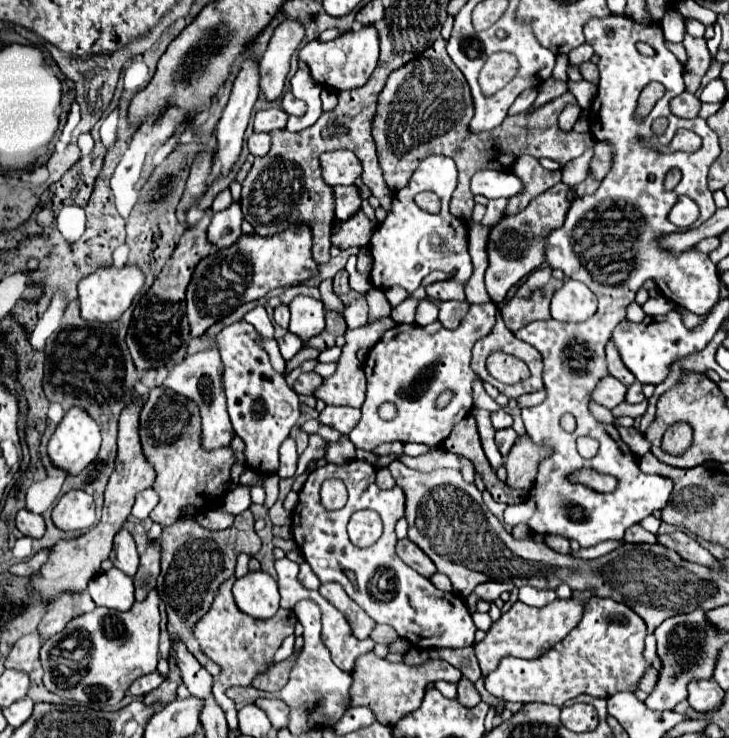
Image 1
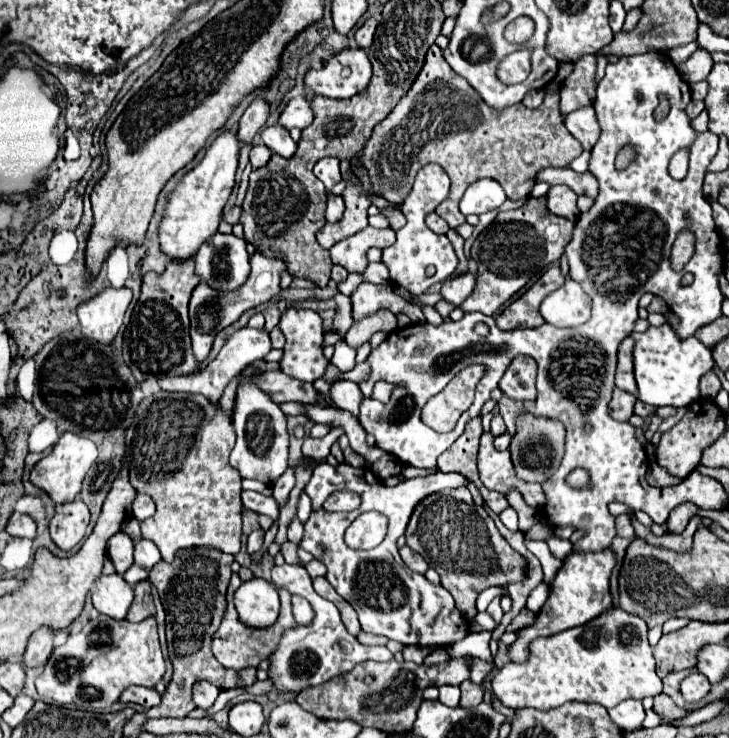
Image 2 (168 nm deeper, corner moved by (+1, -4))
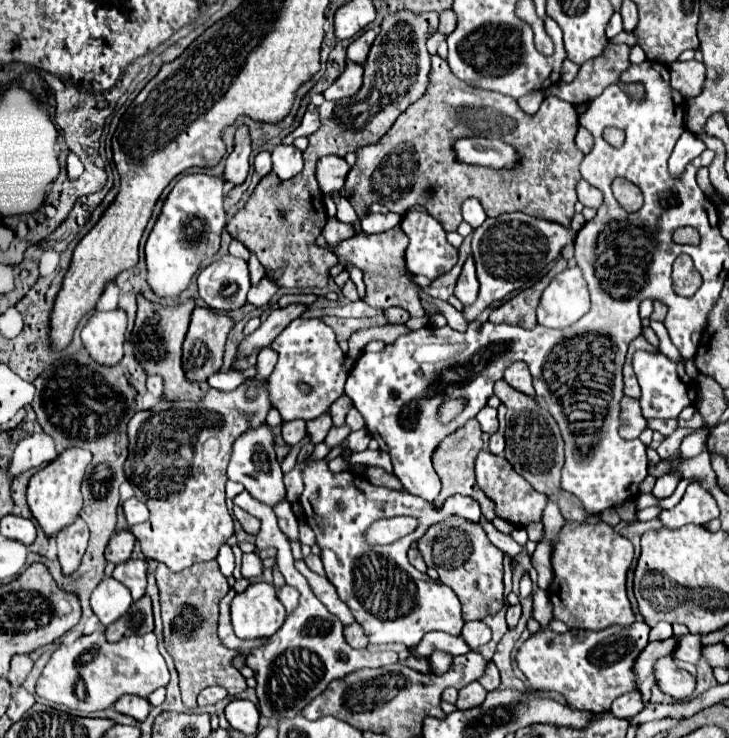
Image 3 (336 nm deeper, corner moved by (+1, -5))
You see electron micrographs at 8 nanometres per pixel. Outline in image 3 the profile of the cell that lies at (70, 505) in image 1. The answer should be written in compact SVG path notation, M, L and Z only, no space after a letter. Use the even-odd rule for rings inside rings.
M76 517L76 521L72 525L60 529L60 533L56 535L56 543L58 543L58 559L62 565L62 571L66 575L70 575L72 571L76 571L76 567L80 565L80 559L86 551L88 525L84 523L84 519Z

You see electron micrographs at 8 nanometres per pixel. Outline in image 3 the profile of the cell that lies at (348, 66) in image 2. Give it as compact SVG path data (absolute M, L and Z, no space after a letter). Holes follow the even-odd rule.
M348 63L346 69L344 69L344 73L322 95L328 101L338 101L338 99L344 99L344 97L352 97L362 87L362 75L364 75L362 65Z

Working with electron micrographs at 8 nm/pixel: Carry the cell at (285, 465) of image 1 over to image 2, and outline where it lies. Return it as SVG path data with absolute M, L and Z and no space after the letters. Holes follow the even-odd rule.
M288 468L280 478L278 478L278 482L272 486L274 488L274 500L276 500L276 504L278 506L284 506L286 502L288 502L288 494L290 494L290 490L294 488L294 470L292 468Z

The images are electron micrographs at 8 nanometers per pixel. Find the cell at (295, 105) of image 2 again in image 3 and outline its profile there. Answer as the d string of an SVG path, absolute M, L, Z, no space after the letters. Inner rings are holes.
M310 103L308 109L306 109L306 113L304 113L304 117L302 117L302 121L300 121L300 125L298 125L290 135L286 135L286 137L282 139L282 143L292 143L296 137L308 137L308 135L312 135L318 127L320 127L318 111L316 111L316 107Z

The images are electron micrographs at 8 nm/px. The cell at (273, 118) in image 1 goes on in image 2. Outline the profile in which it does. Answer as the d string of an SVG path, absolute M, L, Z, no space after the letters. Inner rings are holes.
M268 126L262 130L262 142L278 156L292 158L296 152L296 142L290 138L290 134L282 126Z

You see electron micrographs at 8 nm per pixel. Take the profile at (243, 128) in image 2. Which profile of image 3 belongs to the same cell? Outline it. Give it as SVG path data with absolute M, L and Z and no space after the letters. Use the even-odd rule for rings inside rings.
M238 125L236 135L234 135L234 149L226 159L226 169L224 169L224 179L232 185L244 183L250 167L250 153L252 153L252 143L250 143L250 129L246 125Z

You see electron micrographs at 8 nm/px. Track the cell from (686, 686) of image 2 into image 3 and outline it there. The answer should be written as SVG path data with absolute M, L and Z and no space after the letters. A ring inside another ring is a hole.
M664 657L668 659L666 663L662 663L662 659L656 663L656 681L660 685L660 689L668 695L672 695L674 699L686 699L694 693L696 689L696 679L688 673L682 671L674 665L672 657Z

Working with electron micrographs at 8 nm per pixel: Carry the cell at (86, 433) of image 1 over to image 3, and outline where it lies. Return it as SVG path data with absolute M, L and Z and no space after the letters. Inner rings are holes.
M68 447L68 451L62 451L52 463L48 463L44 469L36 471L30 477L28 491L26 491L28 507L48 537L56 535L62 527L70 525L78 517L80 507L82 507L80 483L90 461L92 461L90 451L84 451L80 447Z

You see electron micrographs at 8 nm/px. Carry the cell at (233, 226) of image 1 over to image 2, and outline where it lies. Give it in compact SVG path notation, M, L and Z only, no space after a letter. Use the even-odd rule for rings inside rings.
M214 234L196 254L196 274L216 292L234 292L250 276L246 242L234 234Z

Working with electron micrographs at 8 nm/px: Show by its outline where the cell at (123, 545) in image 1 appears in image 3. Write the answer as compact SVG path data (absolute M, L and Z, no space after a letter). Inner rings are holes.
M118 531L116 535L112 535L112 539L106 545L106 559L114 565L124 563L134 549L134 535L130 531Z

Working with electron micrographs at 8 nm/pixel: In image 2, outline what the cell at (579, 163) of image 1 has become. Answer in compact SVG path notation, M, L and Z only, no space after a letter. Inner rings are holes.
M552 186L548 192L548 210L552 210L552 214L576 222L580 216L580 210L576 208L576 200L578 196L572 190L568 190L568 186Z

